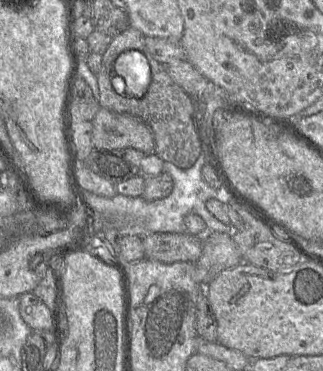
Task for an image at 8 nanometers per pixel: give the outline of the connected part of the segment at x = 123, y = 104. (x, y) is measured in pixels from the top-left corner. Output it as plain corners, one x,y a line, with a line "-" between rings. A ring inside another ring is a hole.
129,26
113,37
108,48
102,54
101,68
97,77
99,87
98,103
101,108
115,113
129,114
142,120
150,128
155,142
155,153
163,160
181,169
194,165
202,152
201,139
195,130
195,110
193,98
177,85
167,73
165,66
149,53
145,46
145,35
-
125,51
139,51
148,61
151,82
141,98
130,98
117,93
111,83
111,69
116,58

